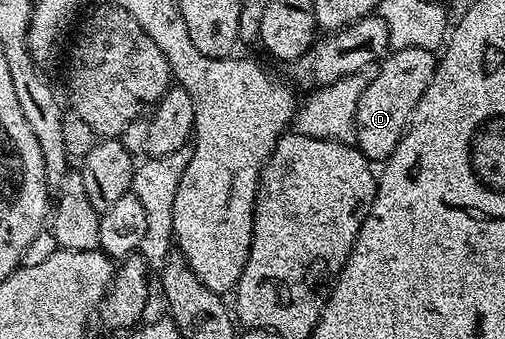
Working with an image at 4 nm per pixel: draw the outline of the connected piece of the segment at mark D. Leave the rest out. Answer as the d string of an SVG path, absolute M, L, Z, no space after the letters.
M410 46L404 50L393 50L382 58L375 68L372 83L364 87L364 95L360 95L360 103L356 103L356 131L353 144L372 163L385 162L387 157L396 151L400 139L406 133L410 116L414 114L416 103L428 91L432 83L432 75L438 70L438 57L435 51L422 50Z

